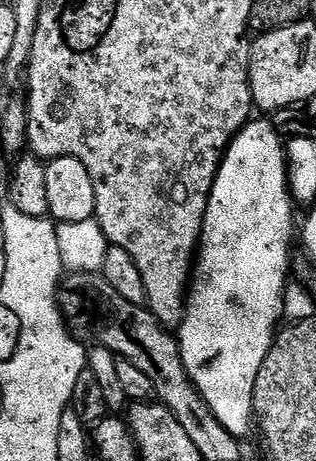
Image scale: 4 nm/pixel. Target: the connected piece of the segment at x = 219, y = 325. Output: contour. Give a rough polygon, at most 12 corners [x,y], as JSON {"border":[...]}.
{"border":[[273,121],[230,141],[182,324],[239,440],[284,318],[296,203]]}

